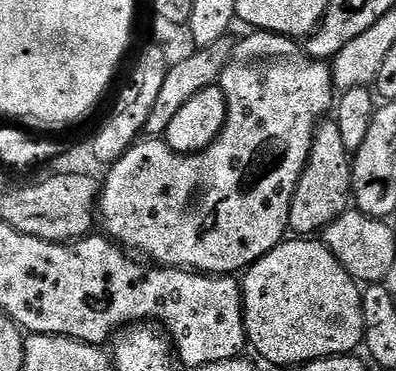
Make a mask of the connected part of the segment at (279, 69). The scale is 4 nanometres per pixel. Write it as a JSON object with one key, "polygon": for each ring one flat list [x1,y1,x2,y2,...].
{"polygon":[[262,31,248,32,248,37,236,44,235,55,225,67,217,82,227,100,227,122,221,135,199,153,175,153,167,146,163,139,140,139,135,146,106,170,107,178,102,178,99,194,98,216,101,218,101,229,110,240,120,247,134,251,140,258,157,265,166,265,169,269,190,269,197,273,212,275,239,275,251,268,269,251,283,244,289,233,289,207,295,194,295,184,307,166,309,153,313,147,315,128,332,112,337,101,335,80,331,74,331,66,326,61,314,61,306,51,299,49,294,40,281,37,278,33,264,33]]}

